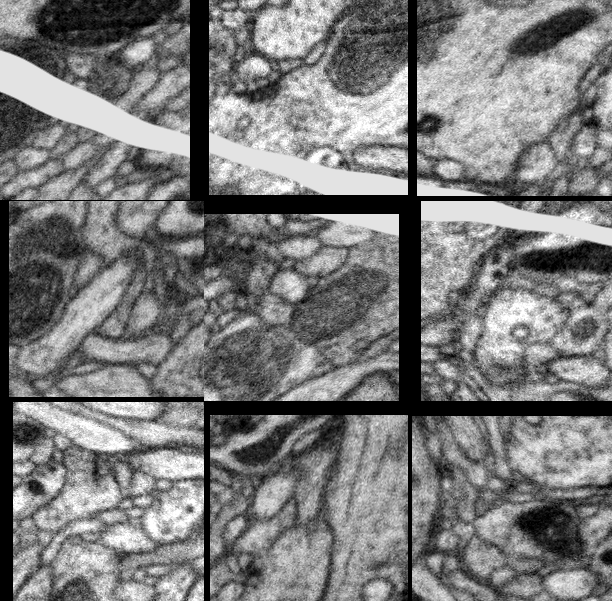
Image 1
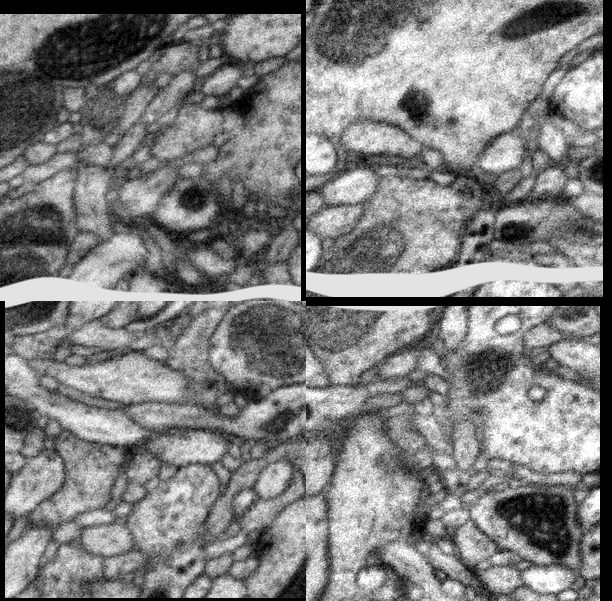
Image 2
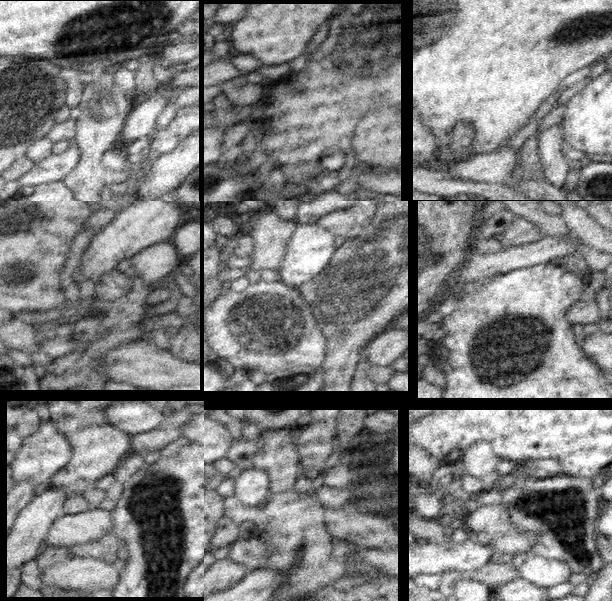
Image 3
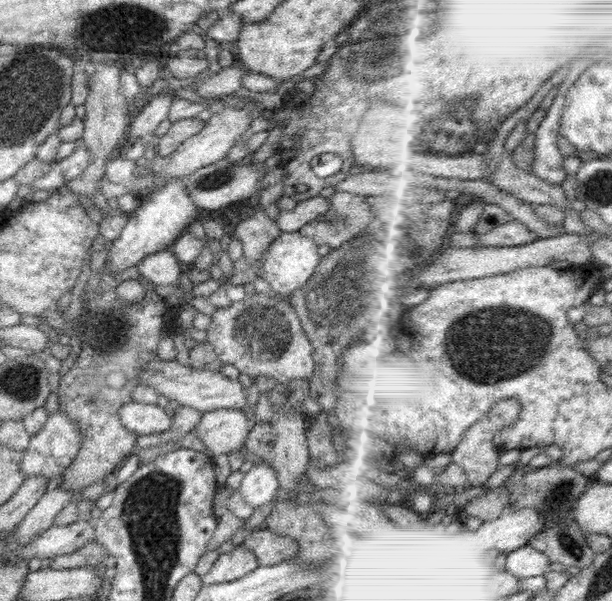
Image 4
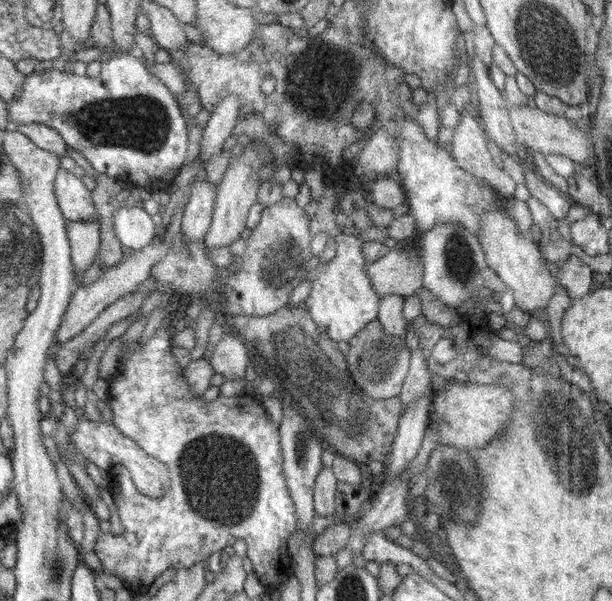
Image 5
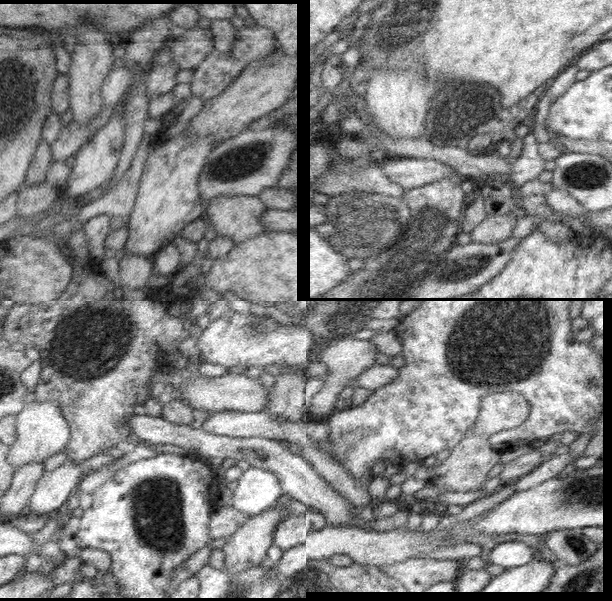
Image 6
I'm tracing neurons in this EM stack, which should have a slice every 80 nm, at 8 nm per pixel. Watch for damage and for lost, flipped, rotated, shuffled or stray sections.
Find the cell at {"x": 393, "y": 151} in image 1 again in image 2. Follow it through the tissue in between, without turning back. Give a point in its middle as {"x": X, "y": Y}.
{"x": 366, "y": 138}

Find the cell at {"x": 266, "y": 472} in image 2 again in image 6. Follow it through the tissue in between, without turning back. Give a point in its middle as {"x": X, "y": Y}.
{"x": 257, "y": 489}

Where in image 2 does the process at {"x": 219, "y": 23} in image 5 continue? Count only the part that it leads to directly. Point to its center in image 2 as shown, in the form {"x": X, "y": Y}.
{"x": 42, "y": 476}

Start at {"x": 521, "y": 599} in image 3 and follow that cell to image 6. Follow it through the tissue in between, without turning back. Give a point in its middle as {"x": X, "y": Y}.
{"x": 469, "y": 583}

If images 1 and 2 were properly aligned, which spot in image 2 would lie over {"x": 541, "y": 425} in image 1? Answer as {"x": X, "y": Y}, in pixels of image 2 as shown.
{"x": 538, "y": 400}

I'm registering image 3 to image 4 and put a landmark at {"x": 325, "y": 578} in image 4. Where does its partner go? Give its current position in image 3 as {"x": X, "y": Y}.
{"x": 313, "y": 570}

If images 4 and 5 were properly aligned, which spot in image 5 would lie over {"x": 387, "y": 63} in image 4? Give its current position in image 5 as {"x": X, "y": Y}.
{"x": 541, "y": 416}

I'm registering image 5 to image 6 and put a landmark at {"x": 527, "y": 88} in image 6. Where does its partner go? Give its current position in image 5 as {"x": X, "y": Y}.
{"x": 471, "y": 565}

